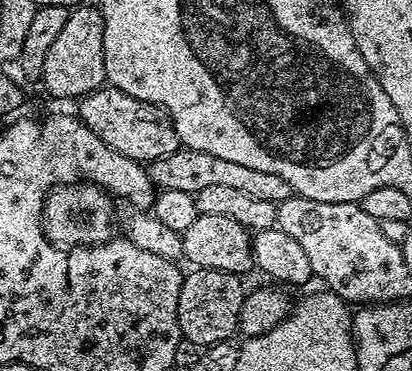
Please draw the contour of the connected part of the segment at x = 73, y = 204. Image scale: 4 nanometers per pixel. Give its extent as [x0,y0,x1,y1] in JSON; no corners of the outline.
[40,182,116,248]

